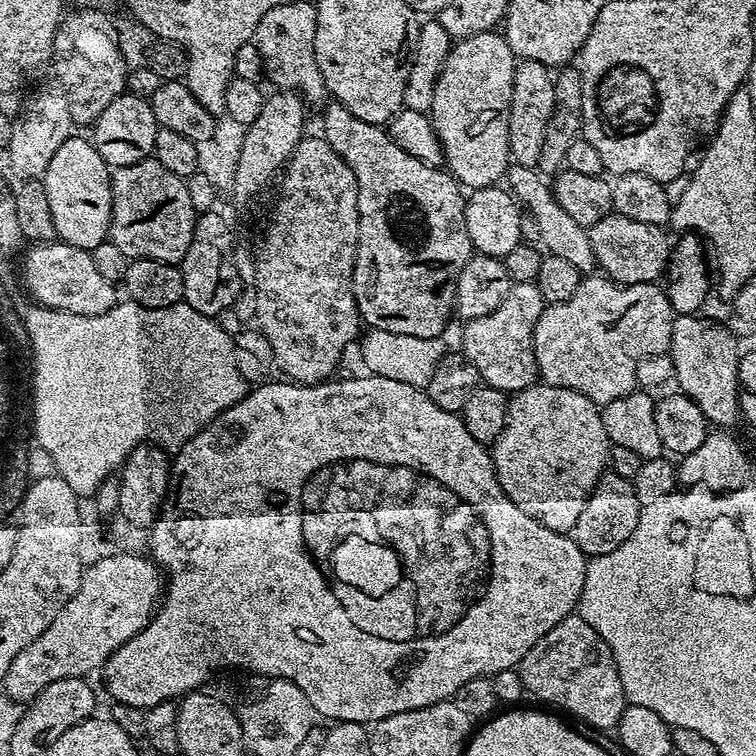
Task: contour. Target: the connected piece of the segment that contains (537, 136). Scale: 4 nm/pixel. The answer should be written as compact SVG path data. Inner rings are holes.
M520 60L514 70L512 105L508 115L508 154L512 164L536 168L542 154L542 137L556 109L556 81L549 65Z

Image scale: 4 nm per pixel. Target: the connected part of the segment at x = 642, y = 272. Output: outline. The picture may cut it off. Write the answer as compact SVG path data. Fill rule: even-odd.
M614 210L609 212L606 218L594 222L594 226L588 229L599 271L617 284L651 284L659 281L665 275L670 253L669 233L664 231L661 225L634 222L634 218L626 218Z

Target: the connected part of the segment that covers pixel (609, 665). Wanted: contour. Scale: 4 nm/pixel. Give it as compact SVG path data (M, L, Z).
M579 614L562 618L562 622L554 626L554 630L546 630L546 634L542 634L542 638L538 638L534 646L530 646L530 650L518 665L518 671L524 683L524 691L529 697L537 696L544 703L541 705L551 706L553 709L561 708L556 710L561 713L569 712L570 715L585 720L592 730L615 729L616 723L622 718L626 701L622 690L622 678L618 678L614 654L610 654L610 646L606 646L598 630L594 630L594 626L590 626Z

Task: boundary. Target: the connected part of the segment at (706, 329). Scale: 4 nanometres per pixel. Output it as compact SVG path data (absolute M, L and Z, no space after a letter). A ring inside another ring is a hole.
M698 314L675 315L671 328L671 346L668 354L679 391L698 403L711 425L734 428L739 424L740 387L737 362L740 357L735 336L724 326Z

